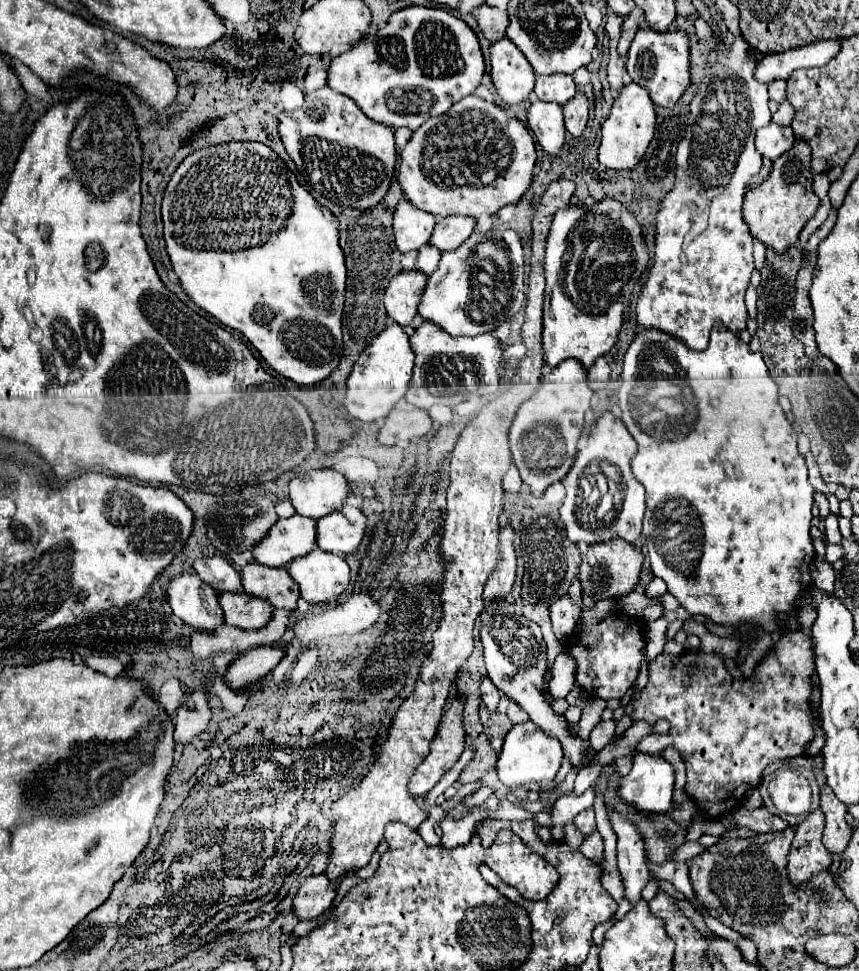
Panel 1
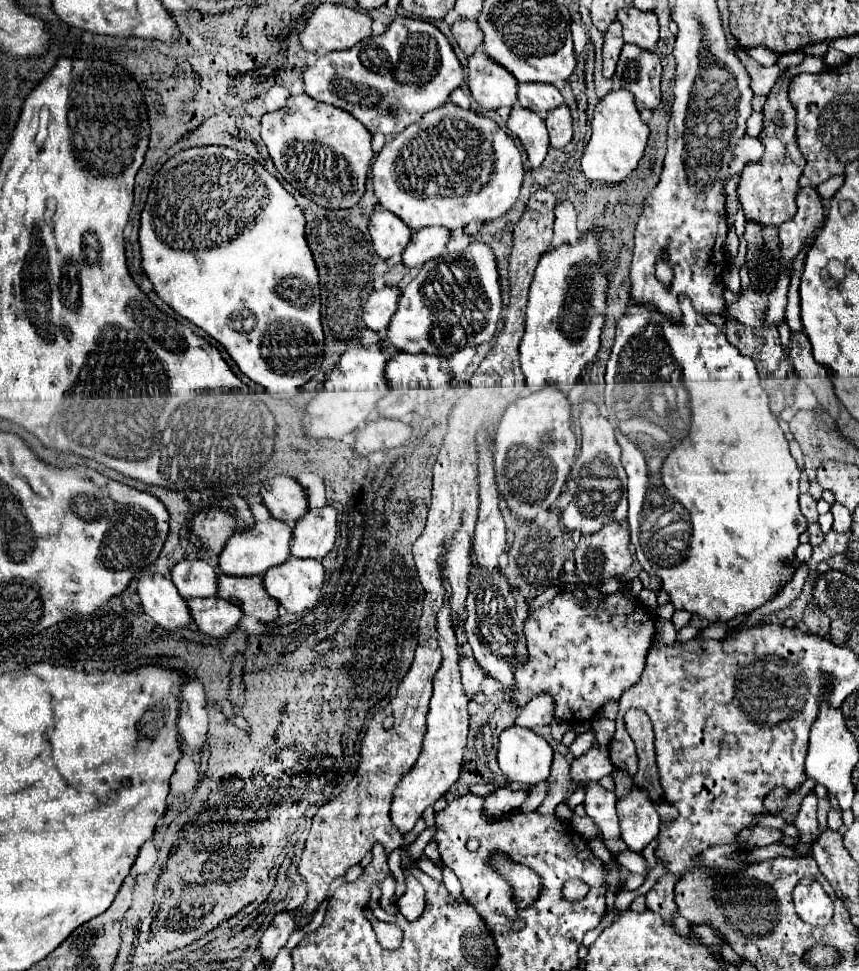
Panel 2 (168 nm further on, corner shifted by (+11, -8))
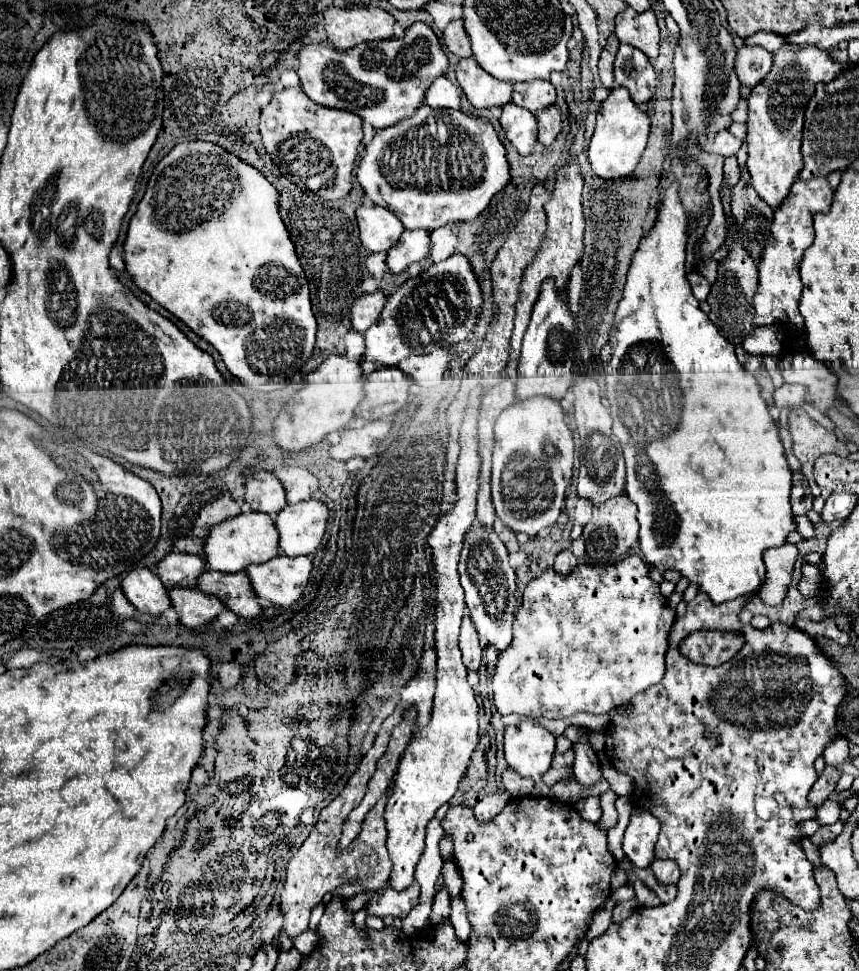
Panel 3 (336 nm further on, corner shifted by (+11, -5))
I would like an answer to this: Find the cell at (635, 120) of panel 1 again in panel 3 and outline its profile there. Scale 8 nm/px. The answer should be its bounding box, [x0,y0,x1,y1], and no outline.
[588,87,650,179]

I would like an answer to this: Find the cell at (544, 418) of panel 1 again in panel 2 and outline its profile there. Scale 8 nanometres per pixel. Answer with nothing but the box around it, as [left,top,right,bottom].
[494,386,576,520]

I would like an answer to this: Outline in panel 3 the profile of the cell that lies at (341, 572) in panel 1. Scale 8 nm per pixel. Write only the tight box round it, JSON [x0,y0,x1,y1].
[248,555,312,607]

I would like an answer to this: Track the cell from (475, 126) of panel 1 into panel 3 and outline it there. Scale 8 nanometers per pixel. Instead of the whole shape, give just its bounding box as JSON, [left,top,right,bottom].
[356,105,512,231]

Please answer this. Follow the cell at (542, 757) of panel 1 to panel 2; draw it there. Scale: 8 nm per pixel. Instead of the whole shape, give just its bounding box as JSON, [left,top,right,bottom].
[498,726,552,782]

